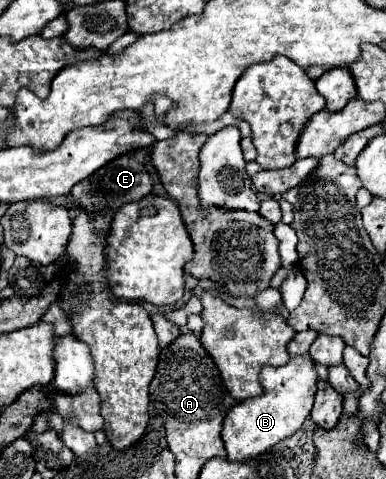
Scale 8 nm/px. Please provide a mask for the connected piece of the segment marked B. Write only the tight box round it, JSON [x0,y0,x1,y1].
[223,356,317,460]

